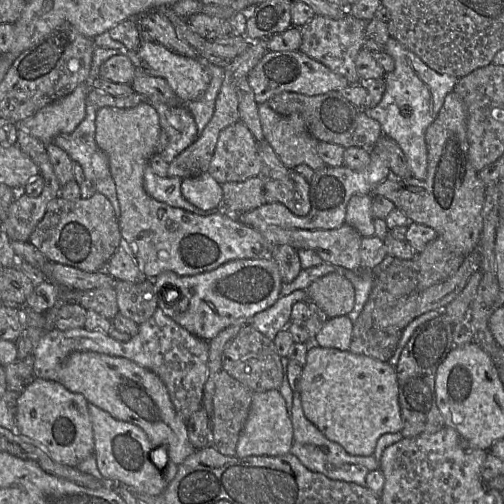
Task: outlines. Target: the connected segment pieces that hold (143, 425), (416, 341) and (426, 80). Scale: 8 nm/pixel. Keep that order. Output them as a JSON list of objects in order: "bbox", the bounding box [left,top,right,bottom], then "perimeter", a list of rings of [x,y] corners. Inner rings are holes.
[{"bbox":[55,352,195,464],"perimeter":[[[73,352],[61,364],[55,381],[71,392],[82,394],[88,403],[108,412],[113,418],[140,427],[153,448],[166,448],[168,461],[173,464],[181,464],[194,453],[195,448],[189,440],[187,425],[177,414],[165,384],[155,373],[135,362],[95,352]]]},{"bbox":[395,311,453,438],"perimeter":[[[443,311],[415,329],[403,348],[395,367],[399,386],[399,406],[404,427],[403,438],[432,434],[446,426],[435,398],[435,377],[438,367],[453,349],[453,324]]]},{"bbox":[364,37,460,180],"perimeter":[[[393,37],[387,41],[385,52],[394,59],[395,69],[385,75],[386,90],[381,102],[374,108],[364,110],[369,117],[380,123],[383,135],[399,144],[411,168],[412,177],[424,180],[428,164],[425,132],[438,116],[445,97],[454,91],[460,78],[436,72]]]}]

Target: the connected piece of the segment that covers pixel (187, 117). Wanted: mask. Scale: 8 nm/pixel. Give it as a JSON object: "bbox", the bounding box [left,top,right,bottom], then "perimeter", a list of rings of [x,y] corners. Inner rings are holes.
{"bbox":[148,102,199,165],"perimeter":[[[148,102],[158,114],[161,130],[168,136],[168,145],[160,156],[169,165],[198,138],[199,132],[186,106]]]}

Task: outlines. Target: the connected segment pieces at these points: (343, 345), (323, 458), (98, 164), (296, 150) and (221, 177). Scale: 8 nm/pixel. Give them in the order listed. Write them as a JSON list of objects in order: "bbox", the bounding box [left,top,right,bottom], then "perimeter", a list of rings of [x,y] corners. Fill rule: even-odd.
[{"bbox":[311,315,354,351],"perimeter":[[[347,315],[329,318],[311,345],[347,351],[351,344],[353,328],[354,322]]]},{"bbox":[290,392,380,486],"perimeter":[[[293,392],[293,404],[290,410],[290,419],[293,426],[293,443],[290,453],[295,455],[309,470],[322,473],[329,479],[351,482],[366,486],[366,476],[369,472],[379,469],[380,462],[372,456],[352,456],[342,446],[325,437],[325,435],[304,415],[301,397]]]},{"bbox":[50,108,111,185],"perimeter":[[[86,108],[86,117],[70,134],[56,136],[50,144],[62,149],[74,164],[82,167],[89,185],[111,177],[108,158],[95,142],[96,111]]]},{"bbox":[258,103,326,171],"perimeter":[[[267,103],[258,104],[258,113],[264,140],[272,146],[287,168],[293,170],[300,164],[306,164],[317,171],[326,166],[318,153],[320,142],[309,133],[300,114],[282,115],[271,109]]]},{"bbox":[207,122,261,185],"perimeter":[[[243,122],[220,132],[207,174],[222,185],[260,176],[261,169],[258,142]]]}]

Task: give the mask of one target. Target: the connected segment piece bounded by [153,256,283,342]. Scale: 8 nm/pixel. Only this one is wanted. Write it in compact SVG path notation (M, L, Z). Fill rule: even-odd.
M269 256L229 261L210 272L193 276L180 276L167 271L153 280L159 292L158 309L191 334L207 342L229 326L249 324L254 315L266 310L281 297L282 284L278 266ZM163 285L179 290L177 293L181 294L181 303L178 307L175 307L176 302L171 305L167 292L164 296L167 304L160 299L160 288Z

